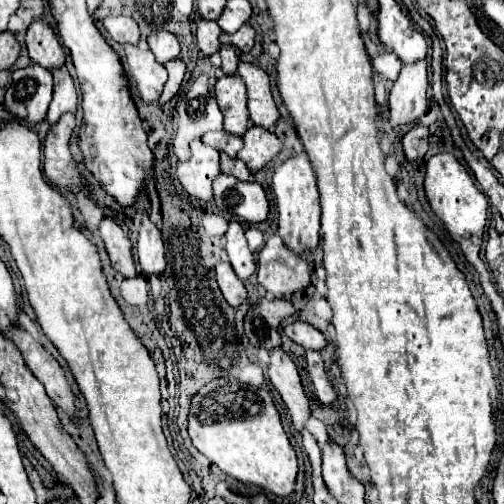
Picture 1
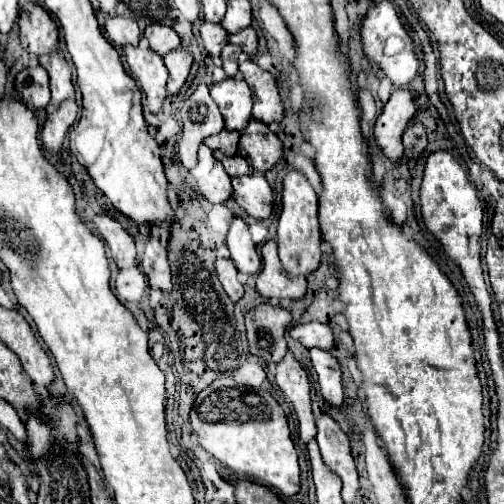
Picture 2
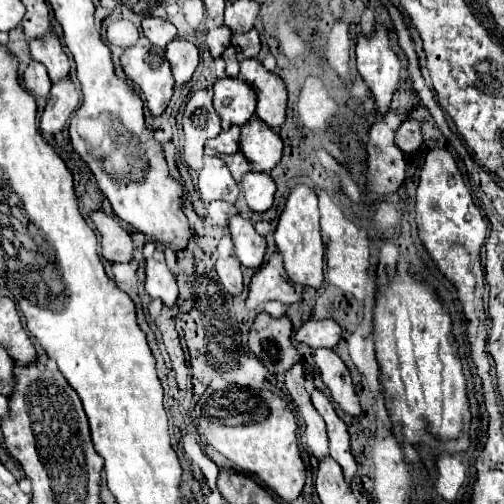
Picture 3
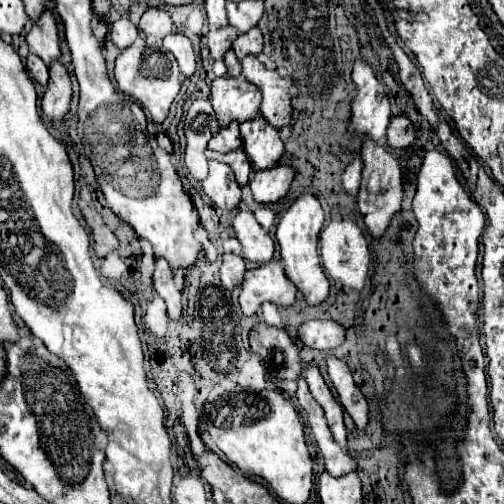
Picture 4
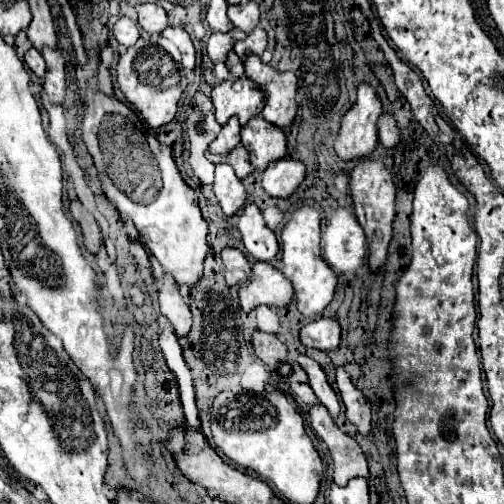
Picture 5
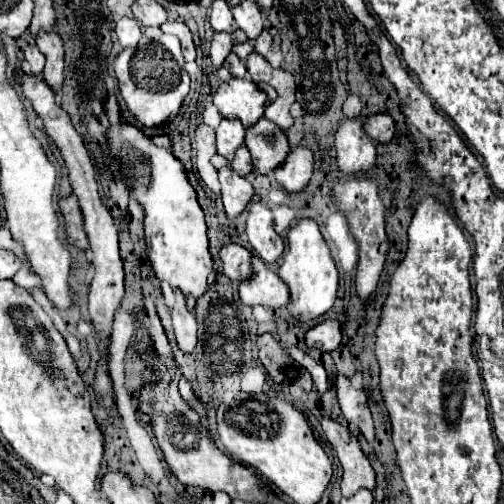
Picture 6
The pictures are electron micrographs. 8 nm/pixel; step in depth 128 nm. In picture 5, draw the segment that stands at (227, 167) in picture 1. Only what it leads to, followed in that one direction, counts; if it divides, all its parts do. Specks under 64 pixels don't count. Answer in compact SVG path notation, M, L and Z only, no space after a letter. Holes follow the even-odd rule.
M238 146L238 148L234 148L230 154L226 154L226 156L220 156L220 154L206 154L208 156L208 160L210 162L214 162L214 164L220 164L220 162L226 162L226 164L230 164L232 168L234 168L234 172L236 172L236 176L240 178L240 180L244 180L250 172L252 172L252 164L250 164L250 160L248 160L248 150L244 148L244 146Z

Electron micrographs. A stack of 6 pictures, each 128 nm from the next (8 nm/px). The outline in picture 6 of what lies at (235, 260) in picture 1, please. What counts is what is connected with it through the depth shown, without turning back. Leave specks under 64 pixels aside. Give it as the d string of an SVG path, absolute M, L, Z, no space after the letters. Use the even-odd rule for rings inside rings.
M260 202L252 204L252 208L248 212L246 234L248 234L254 254L258 258L262 258L264 262L274 264L282 256L284 242L282 242L280 234L274 230L272 210L266 208L264 204L260 204Z

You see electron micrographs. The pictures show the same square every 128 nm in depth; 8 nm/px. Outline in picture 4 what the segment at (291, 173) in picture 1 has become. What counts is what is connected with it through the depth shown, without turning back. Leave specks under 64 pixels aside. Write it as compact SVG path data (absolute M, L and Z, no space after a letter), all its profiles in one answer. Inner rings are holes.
M302 194L294 204L284 212L284 216L278 222L276 240L280 244L280 256L286 276L292 280L292 284L304 294L306 304L318 306L322 304L330 294L330 282L322 270L320 256L318 256L318 236L324 224L324 210L312 194Z

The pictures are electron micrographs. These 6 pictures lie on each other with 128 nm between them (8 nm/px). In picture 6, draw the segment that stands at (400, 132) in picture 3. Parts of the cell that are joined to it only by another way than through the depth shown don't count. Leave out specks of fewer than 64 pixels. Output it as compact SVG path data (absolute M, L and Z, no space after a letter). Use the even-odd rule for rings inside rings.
M380 112L380 114L372 114L366 118L364 122L364 130L368 132L368 136L376 142L390 142L394 136L394 120L390 118L390 114Z

